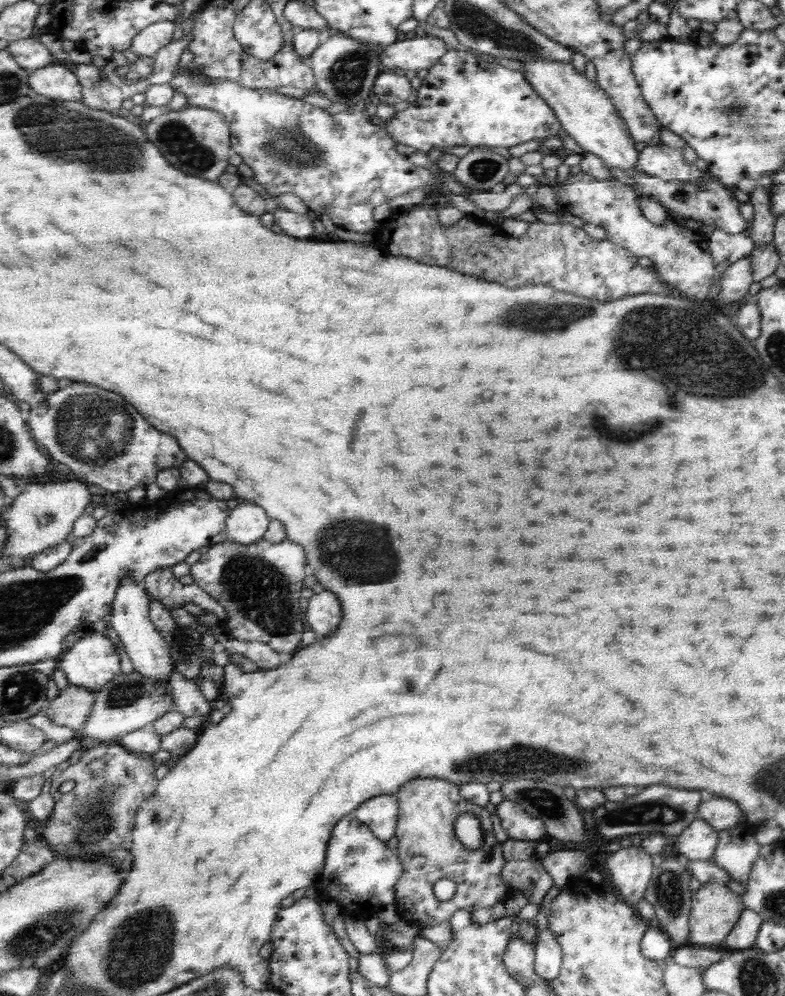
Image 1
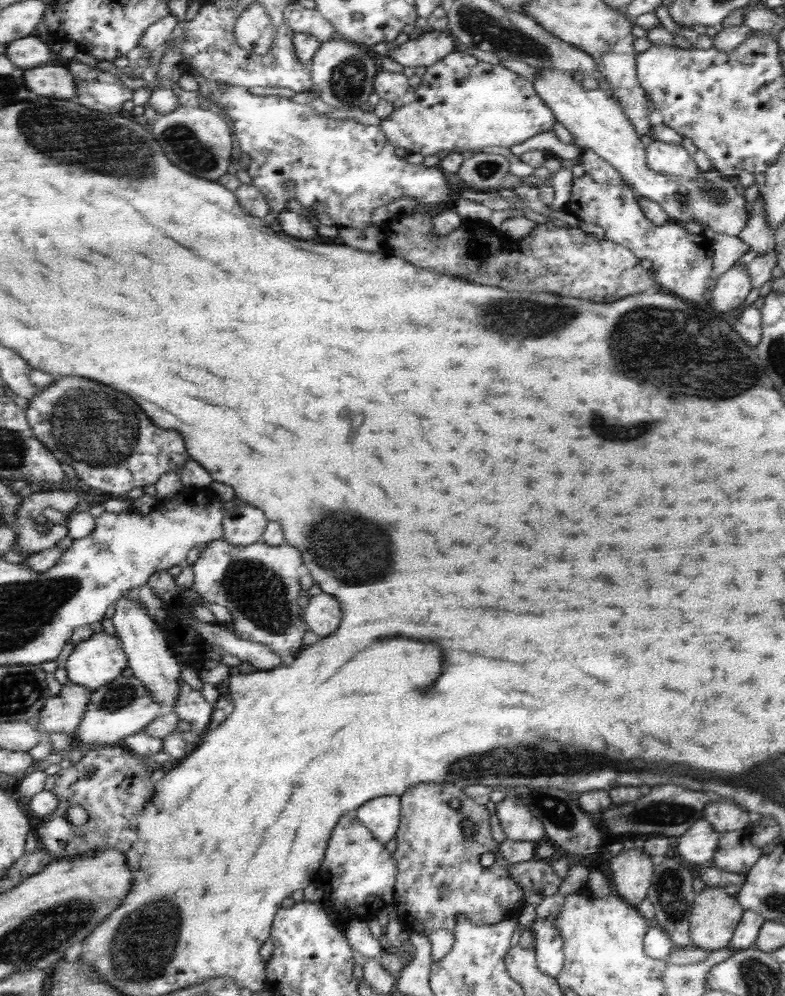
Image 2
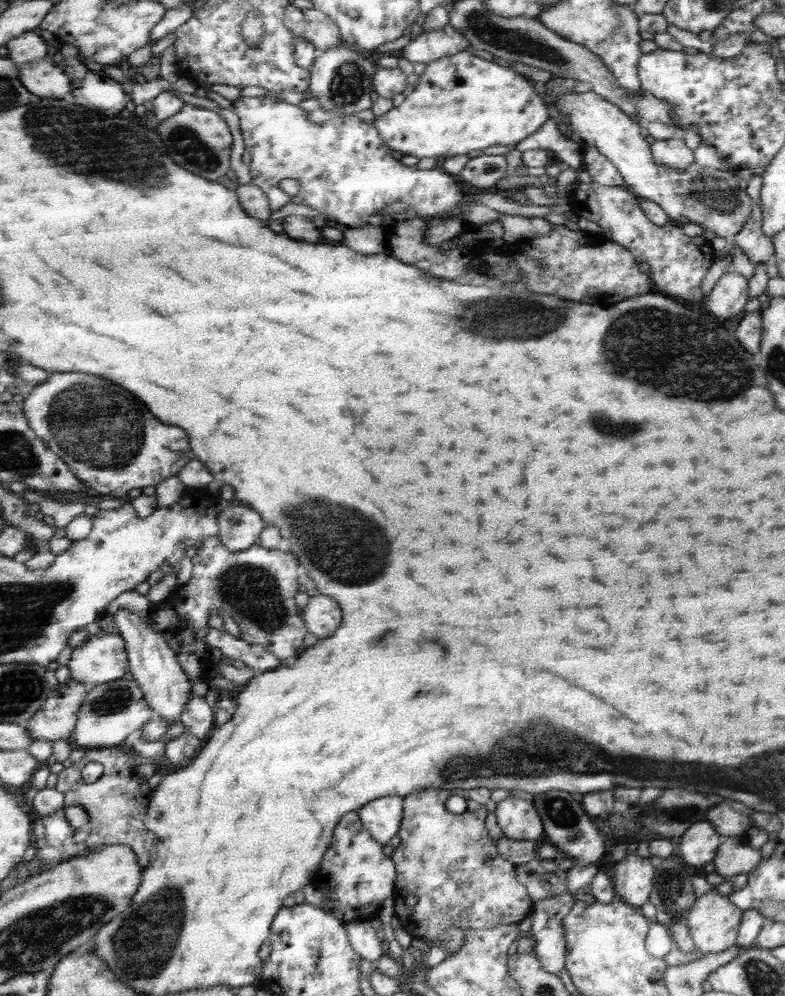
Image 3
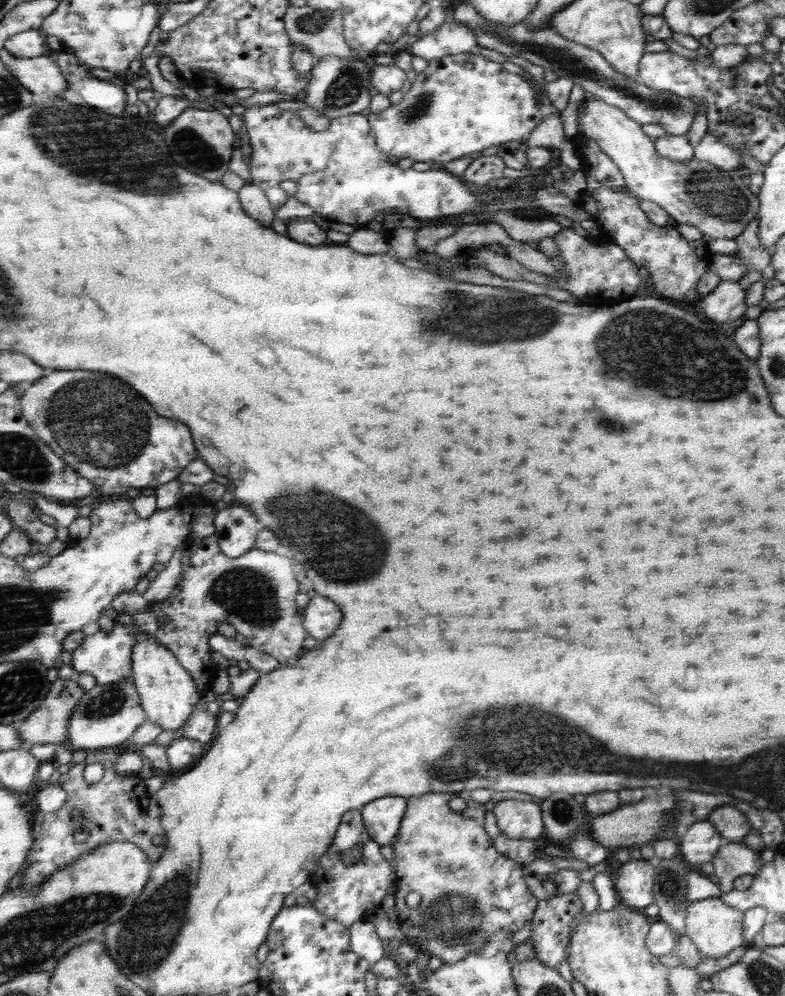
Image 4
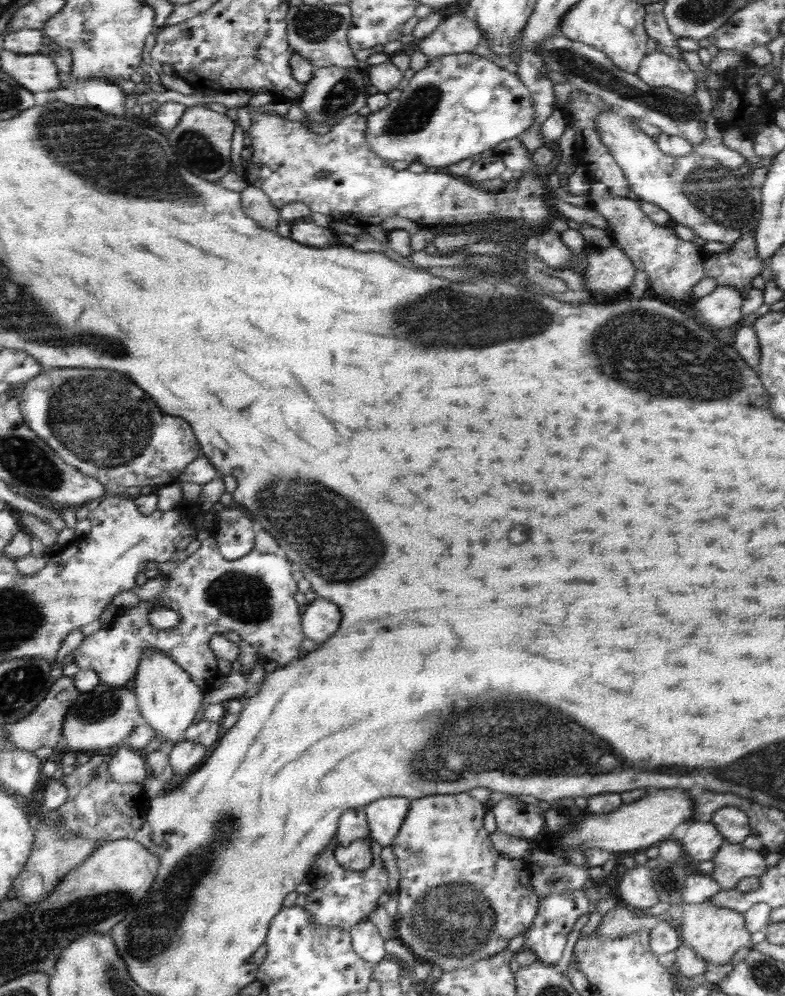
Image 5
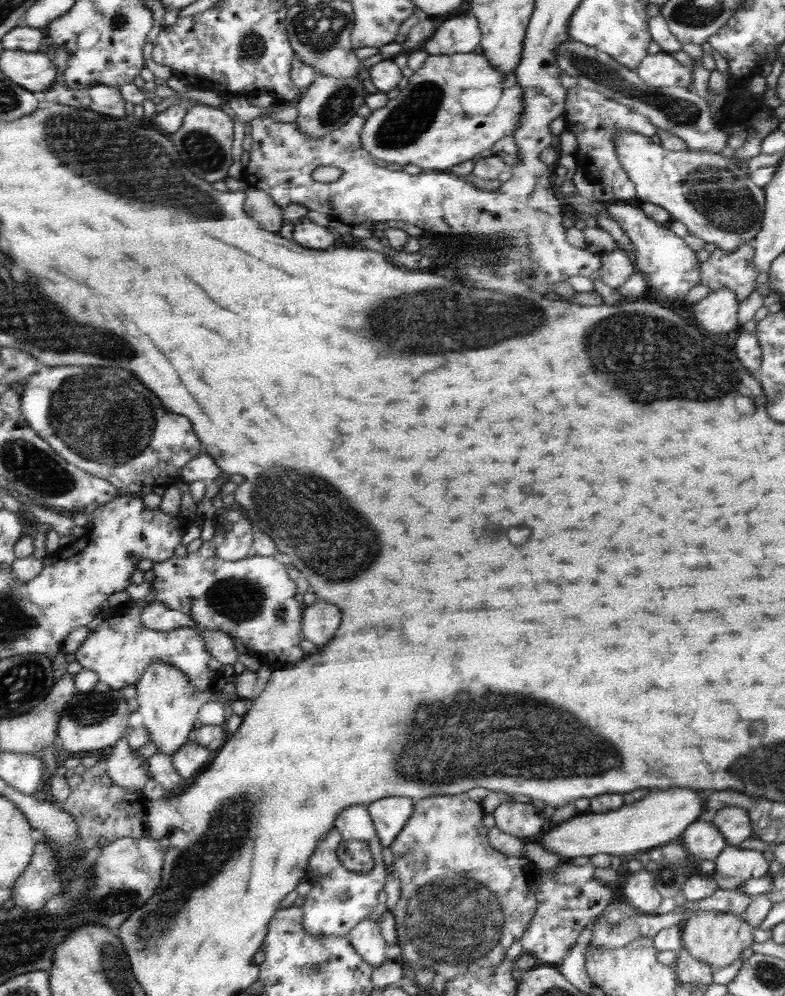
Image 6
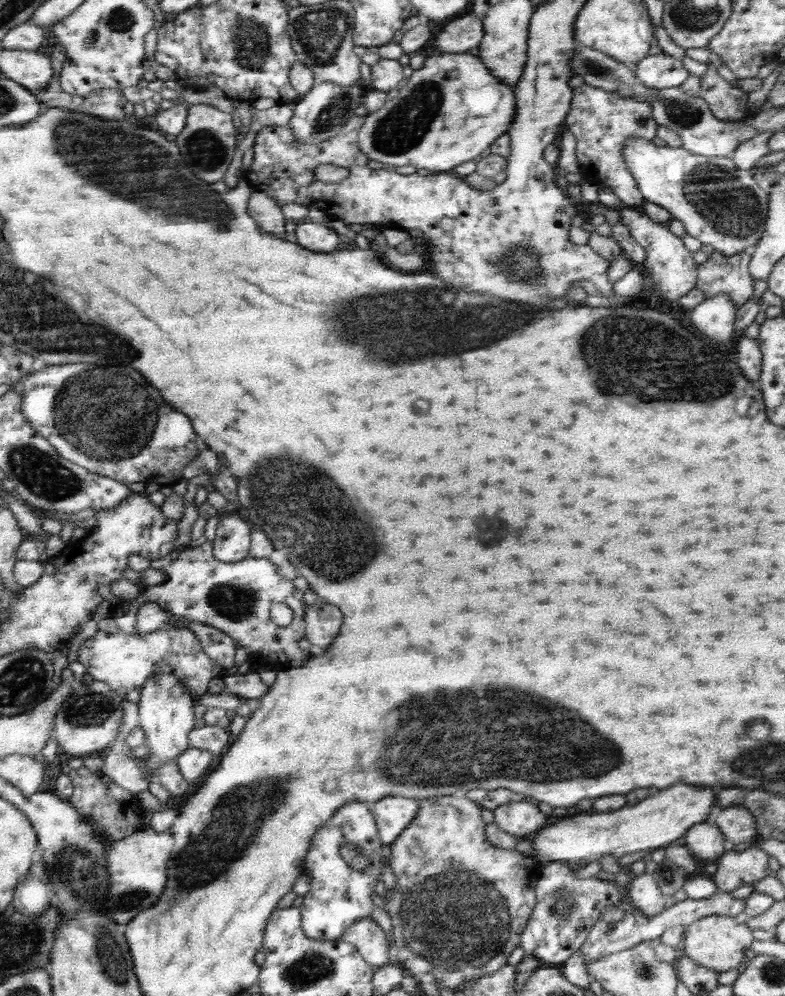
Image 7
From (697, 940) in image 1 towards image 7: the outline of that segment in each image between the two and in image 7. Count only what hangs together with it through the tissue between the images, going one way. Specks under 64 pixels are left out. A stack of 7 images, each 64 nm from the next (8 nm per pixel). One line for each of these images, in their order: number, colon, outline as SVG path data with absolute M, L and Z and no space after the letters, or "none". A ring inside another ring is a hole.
2: M705 888L705 890L701 890L693 900L693 908L691 908L691 916L689 916L691 946L703 948L705 952L715 952L715 950L727 948L741 916L743 916L743 908L735 900L733 890L725 890L725 888Z
3: M719 890L695 898L687 914L689 936L695 942L695 950L707 956L735 946L741 914L743 912L735 908Z
4: M705 898L699 902L689 902L685 916L687 916L685 918L685 936L689 938L689 942L693 942L697 946L697 950L705 958L723 958L733 948L745 944L745 940L743 940L743 912L727 906L719 898Z
5: M703 902L703 904L681 904L681 914L683 914L683 924L677 930L677 938L693 948L705 962L723 966L731 960L731 956L739 948L749 948L751 946L751 934L745 930L745 918L743 914L729 910L729 908L717 908L713 902Z
6: M695 912L687 918L685 924L679 928L681 932L681 946L699 962L709 966L725 968L733 964L737 958L741 958L743 950L753 944L753 928L741 920L741 916L727 914L727 912Z
7: M705 916L705 918L699 918L693 924L685 926L685 932L683 932L683 952L685 952L687 958L691 958L701 968L709 968L709 970L713 970L717 974L725 972L725 970L733 970L741 962L747 960L743 956L743 950L749 950L751 942L753 942L751 932L753 930L749 930L749 926L743 924L737 918Z

